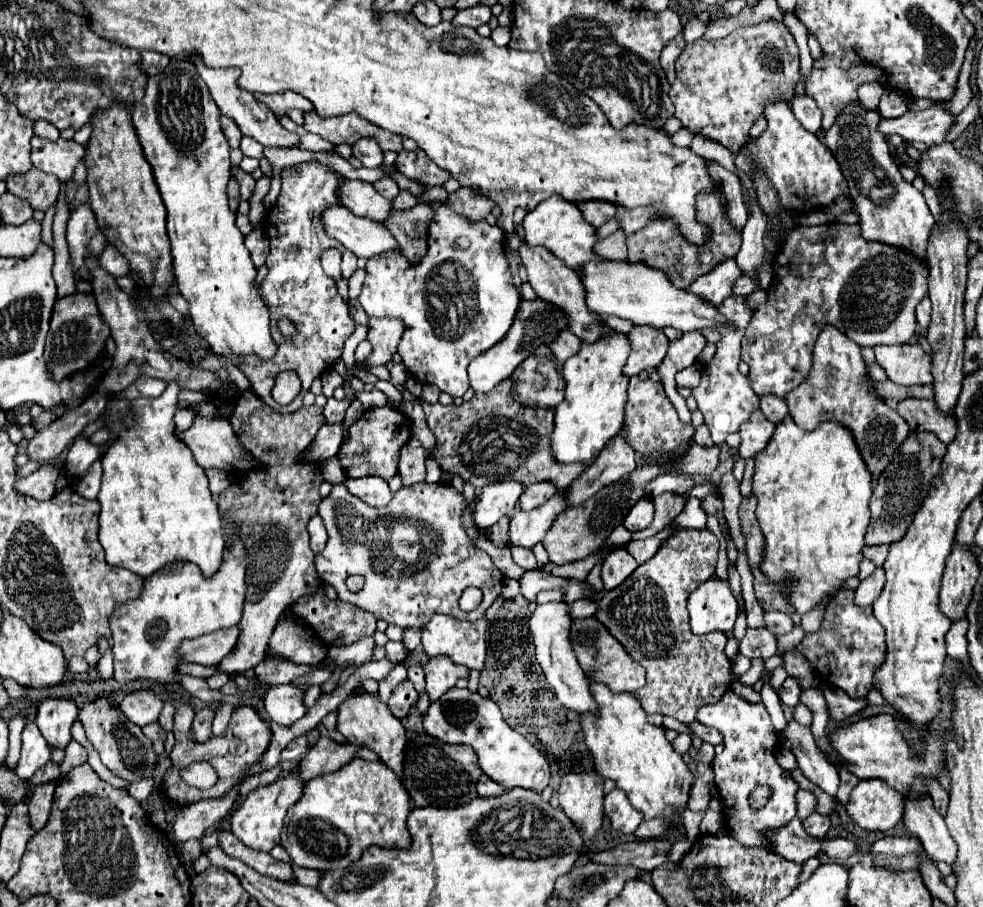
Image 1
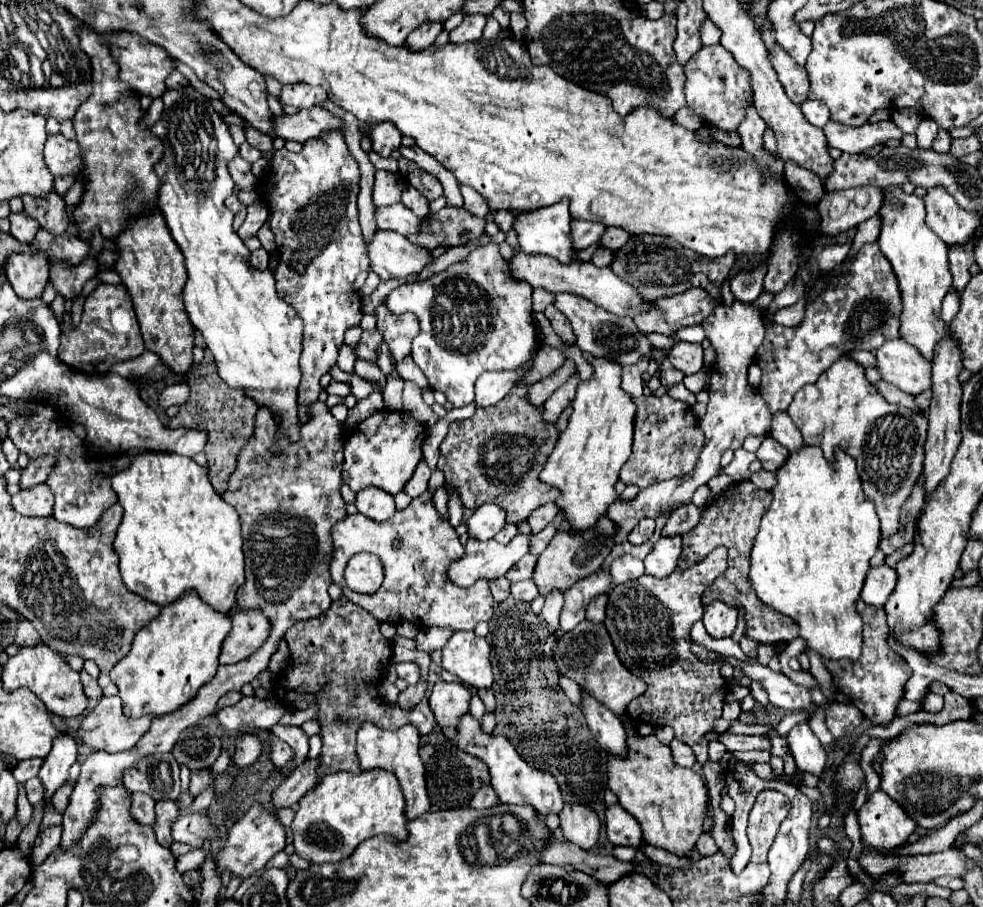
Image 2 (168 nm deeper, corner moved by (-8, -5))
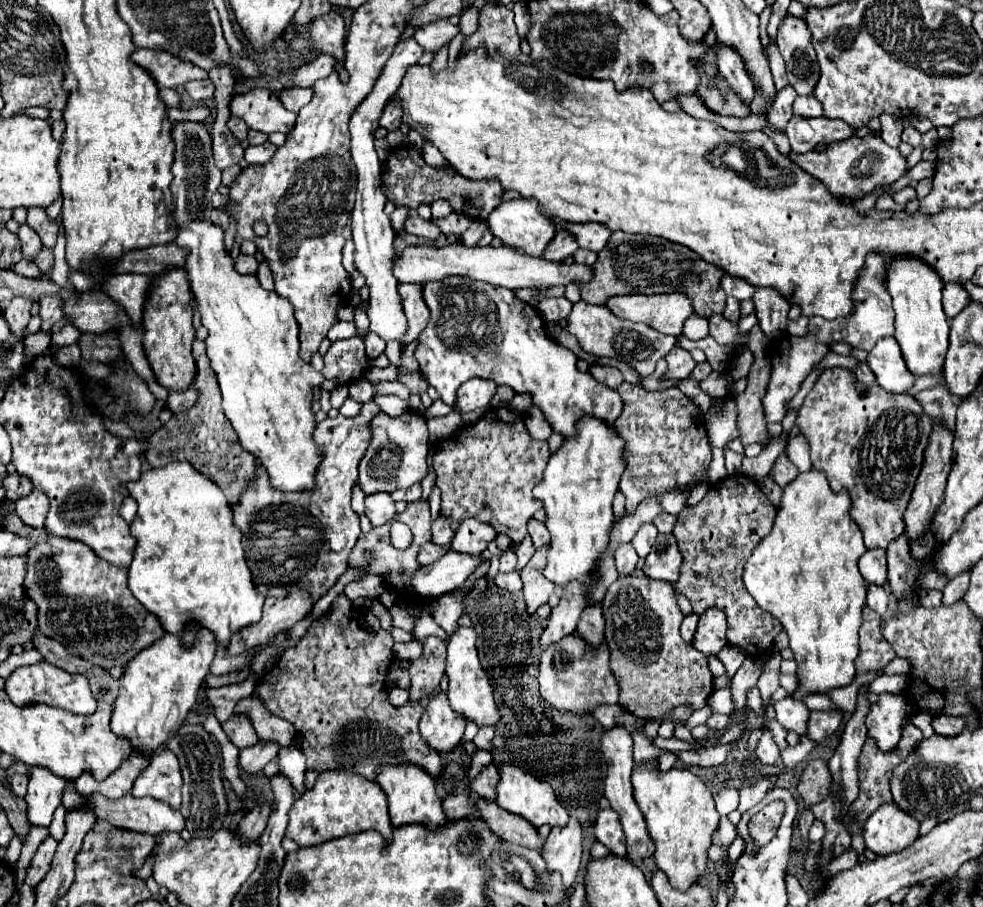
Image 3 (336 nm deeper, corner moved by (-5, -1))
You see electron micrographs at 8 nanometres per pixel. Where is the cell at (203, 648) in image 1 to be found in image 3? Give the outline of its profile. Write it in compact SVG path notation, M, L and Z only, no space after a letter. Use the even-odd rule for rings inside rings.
M294 590L284 598L268 598L264 604L264 616L258 626L250 626L250 630L242 630L234 642L230 642L228 654L242 654L250 650L250 646L258 646L274 638L280 630L292 628L296 622L306 618L314 606L314 598L308 590Z

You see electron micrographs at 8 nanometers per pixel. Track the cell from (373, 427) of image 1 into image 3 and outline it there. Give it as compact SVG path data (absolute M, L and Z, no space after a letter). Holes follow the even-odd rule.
M412 410L396 418L380 412L372 422L370 448L360 460L358 484L364 494L376 494L376 492L390 494L398 488L410 488L412 484L420 484L428 474L426 456L428 456L428 428L424 416Z

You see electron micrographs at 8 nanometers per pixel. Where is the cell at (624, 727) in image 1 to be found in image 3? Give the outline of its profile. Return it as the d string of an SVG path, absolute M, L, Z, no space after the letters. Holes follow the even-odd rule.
M648 762L632 772L634 798L640 806L650 838L656 844L654 862L666 872L676 890L688 890L698 884L706 872L712 834L718 830L720 816L706 784L688 770L670 770L660 776L658 762Z

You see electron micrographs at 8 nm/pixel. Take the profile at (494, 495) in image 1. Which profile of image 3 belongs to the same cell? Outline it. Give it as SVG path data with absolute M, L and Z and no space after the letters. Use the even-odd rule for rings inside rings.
M470 518L462 522L460 528L456 530L452 538L452 550L470 554L470 556L480 556L488 548L488 544L494 540L494 536L496 534L494 530L490 530L490 526Z

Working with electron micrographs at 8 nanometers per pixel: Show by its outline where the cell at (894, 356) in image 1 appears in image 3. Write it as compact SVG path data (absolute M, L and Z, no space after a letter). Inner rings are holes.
M892 336L878 340L874 350L868 352L866 362L872 374L876 376L876 382L884 390L902 394L914 384L914 378L910 378L910 372L906 370L906 362L902 362L902 352L898 350L898 342Z

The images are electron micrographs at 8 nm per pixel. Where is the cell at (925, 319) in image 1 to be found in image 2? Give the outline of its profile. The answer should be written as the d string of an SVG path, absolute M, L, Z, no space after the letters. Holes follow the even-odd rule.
M951 290L951 292L943 298L943 306L941 306L941 320L949 326L957 312L959 312L959 294L957 294L955 290Z

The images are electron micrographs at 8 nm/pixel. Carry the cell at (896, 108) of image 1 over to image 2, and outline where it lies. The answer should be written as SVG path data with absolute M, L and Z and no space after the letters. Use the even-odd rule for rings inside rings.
M899 108L893 112L893 122L897 122L897 126L901 126L901 130L905 130L905 134L915 134L921 120L923 120L921 116L909 112L907 108Z

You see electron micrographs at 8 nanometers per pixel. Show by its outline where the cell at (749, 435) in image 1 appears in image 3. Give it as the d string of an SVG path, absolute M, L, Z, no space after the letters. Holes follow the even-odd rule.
M780 454L774 468L772 468L772 476L774 476L774 482L784 488L786 484L790 484L798 476L798 468L788 460L786 454Z

